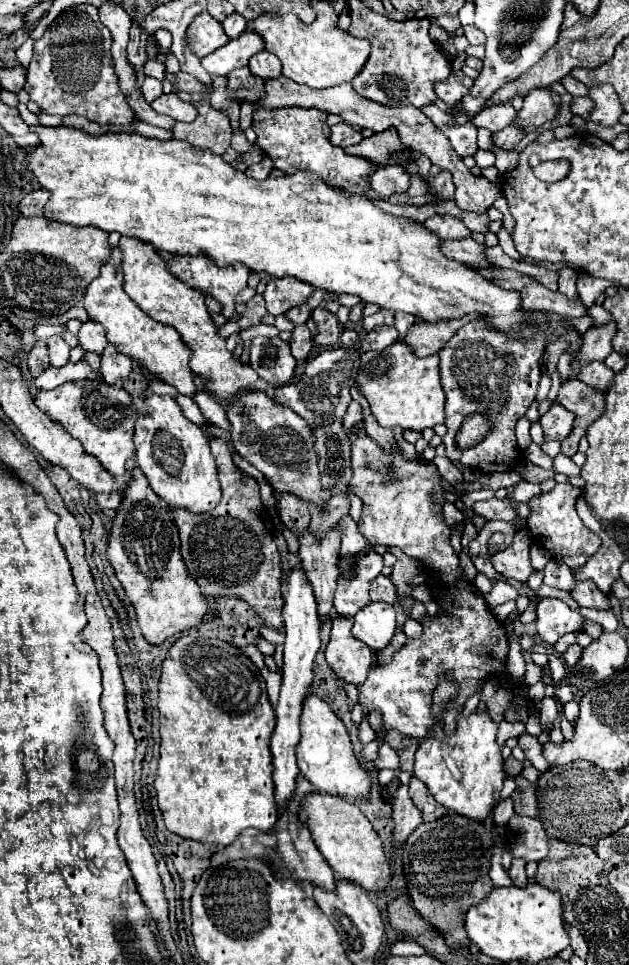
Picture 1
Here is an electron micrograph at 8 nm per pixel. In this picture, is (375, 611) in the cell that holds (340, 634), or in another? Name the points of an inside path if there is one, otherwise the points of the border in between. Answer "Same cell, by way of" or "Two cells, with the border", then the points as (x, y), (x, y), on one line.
Two cells, with the border (352, 618), (352, 634), (358, 640), (361, 640), (364, 644), (366, 644), (366, 646), (370, 648), (372, 652), (377, 653)

